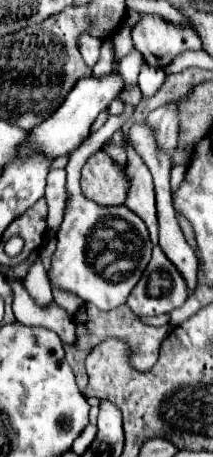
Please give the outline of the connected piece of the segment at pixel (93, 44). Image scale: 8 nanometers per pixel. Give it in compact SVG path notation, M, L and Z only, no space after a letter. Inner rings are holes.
M81 35L79 39L79 49L81 49L81 55L85 59L85 63L93 69L97 59L99 59L99 47L101 47L101 41L91 37L91 35Z

